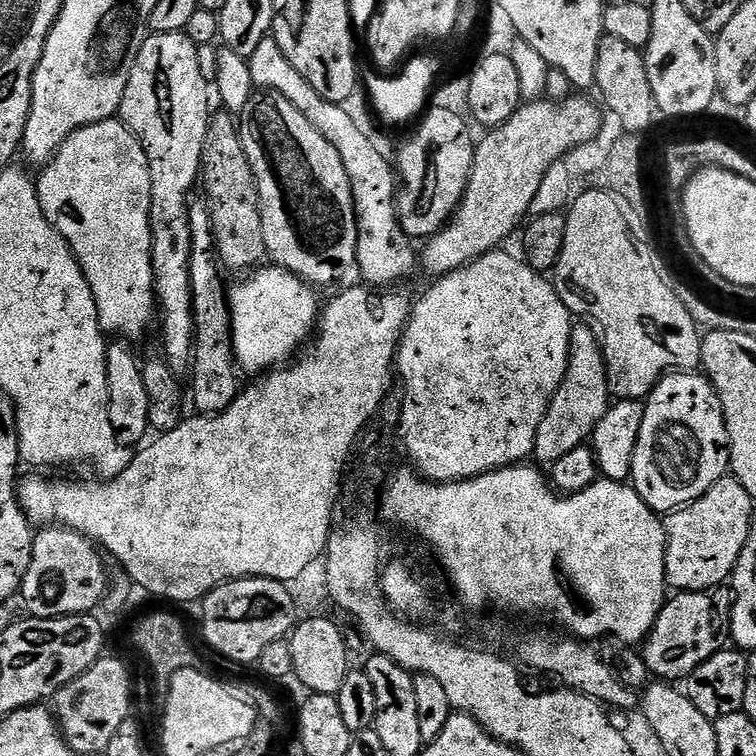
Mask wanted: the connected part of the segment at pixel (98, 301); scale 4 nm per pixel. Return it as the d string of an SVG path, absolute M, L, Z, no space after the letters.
M116 118L79 128L74 134L70 134L70 138L66 138L66 142L62 142L60 149L54 153L47 164L43 165L41 172L44 173L36 180L36 193L38 194L38 202L42 206L42 214L50 222L50 226L54 226L54 230L58 230L58 234L62 234L62 238L66 238L74 258L80 264L82 274L90 286L90 294L94 294L94 306L98 306L100 329L109 337L136 342L136 339L151 326L152 319L155 321L158 316L156 279L152 269L152 218L150 215L152 210L152 179L150 178L148 159L138 142L138 138Z

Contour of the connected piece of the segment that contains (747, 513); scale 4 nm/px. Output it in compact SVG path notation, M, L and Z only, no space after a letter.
M735 478L714 482L706 494L664 520L667 587L676 592L710 592L731 577L750 534L754 497Z

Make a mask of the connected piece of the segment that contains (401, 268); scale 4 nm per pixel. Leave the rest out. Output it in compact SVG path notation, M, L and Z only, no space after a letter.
M269 38L258 42L258 50L254 50L254 54L250 54L246 59L249 64L250 78L253 79L257 89L282 94L282 98L286 98L286 102L290 102L290 106L294 106L294 110L300 111L302 118L306 118L306 122L310 122L310 126L314 126L314 130L318 130L318 134L322 134L322 138L326 138L326 142L330 142L330 146L334 146L334 150L338 150L338 158L342 158L342 166L346 166L346 178L350 180L350 190L352 191L356 229L358 230L356 268L358 273L360 272L361 278L364 279L361 281L368 286L399 285L396 283L415 264L417 267L418 252L417 249L416 252L412 249L413 241L402 230L400 219L396 213L398 173L393 161L389 157L387 160L380 153L379 146L364 133L363 126L347 112L349 109L345 105L335 104L322 98L322 94L318 94L318 90L314 90L314 86L310 86L310 82L306 82L306 78L302 78L302 74L298 74L298 70L294 70L294 66L290 66L290 58L286 58L286 54L282 54L282 48L278 46L276 40Z

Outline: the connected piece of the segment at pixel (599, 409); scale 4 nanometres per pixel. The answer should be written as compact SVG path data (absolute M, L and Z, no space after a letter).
M576 326L572 329L562 386L558 386L546 410L546 418L542 418L542 426L538 426L538 438L534 442L534 460L537 465L550 466L558 462L558 458L570 454L570 450L581 447L609 410L608 371L604 365L602 344L597 333L591 327L588 328Z

